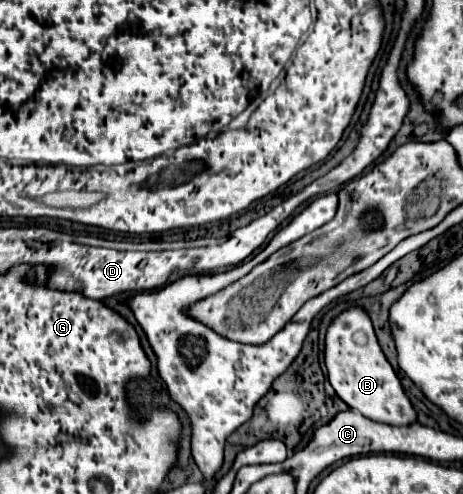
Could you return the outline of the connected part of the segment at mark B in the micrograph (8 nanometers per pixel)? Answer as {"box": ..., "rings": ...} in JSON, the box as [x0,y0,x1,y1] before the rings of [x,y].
{"box":[324,304,418,426],"rings":[[[350,304],[330,322],[326,330],[324,364],[332,388],[348,404],[350,410],[356,410],[370,420],[390,426],[410,426],[418,420],[396,372],[392,370],[388,360],[384,358],[384,352],[378,346],[370,316],[364,308]]]}

